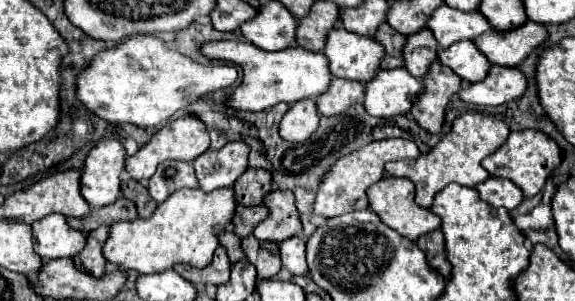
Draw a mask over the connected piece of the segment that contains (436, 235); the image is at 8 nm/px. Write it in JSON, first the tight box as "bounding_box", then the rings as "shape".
{"bounding_box":[418,230,452,280],"shape":[[[434,230],[426,236],[422,236],[418,240],[418,246],[420,246],[420,250],[424,250],[424,254],[428,258],[428,264],[432,268],[436,268],[440,274],[444,274],[444,278],[448,280],[452,270],[450,270],[450,262],[446,258],[446,246],[444,246],[442,230]]]}

